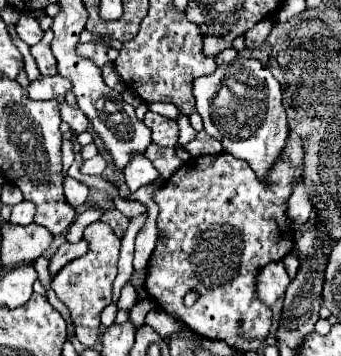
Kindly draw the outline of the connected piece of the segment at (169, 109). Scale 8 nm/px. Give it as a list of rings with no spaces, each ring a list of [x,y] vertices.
[[[155,102],[147,104],[148,110],[159,113],[167,118],[176,120],[179,115],[179,110],[172,103]]]

